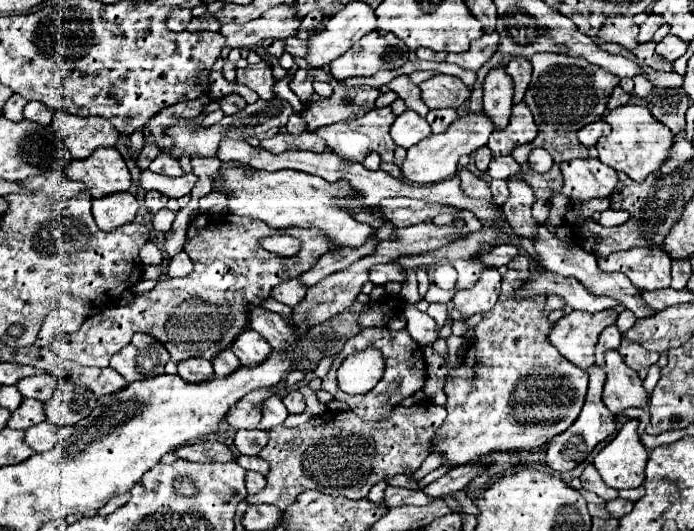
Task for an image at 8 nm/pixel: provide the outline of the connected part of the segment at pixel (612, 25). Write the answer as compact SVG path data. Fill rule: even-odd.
M616 16L616 18L608 18L600 32L598 32L598 38L604 40L604 42L616 42L628 50L636 48L636 36L638 36L638 26L634 24L632 18L626 18L626 16Z

